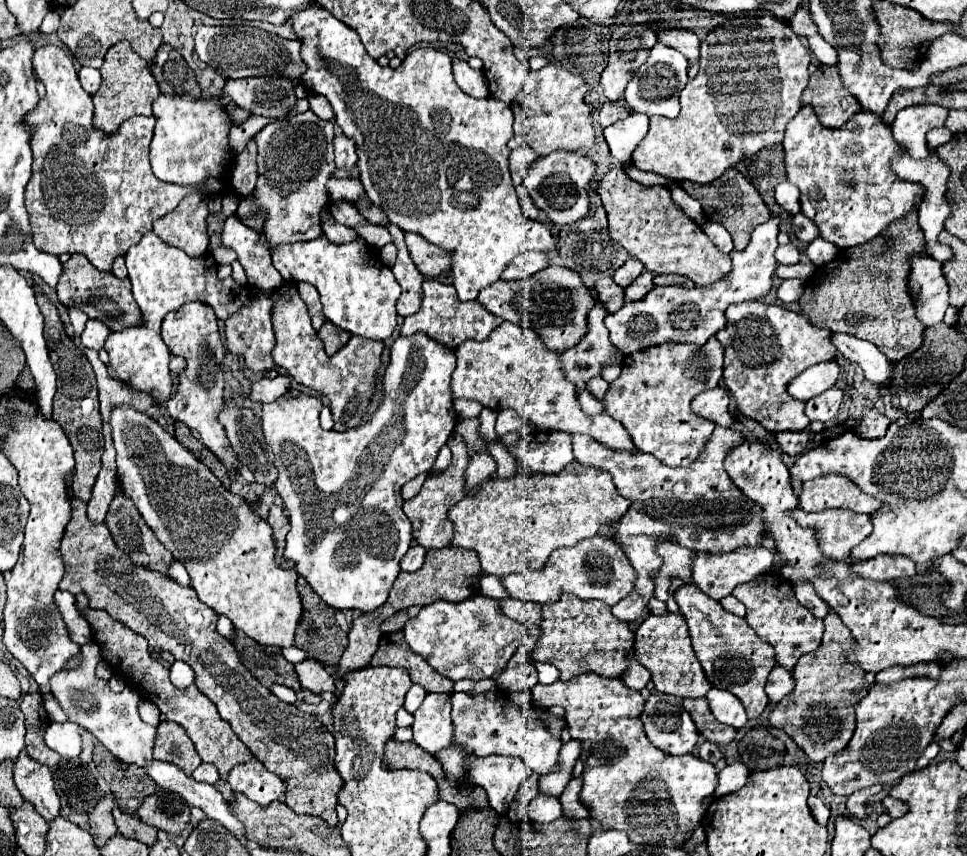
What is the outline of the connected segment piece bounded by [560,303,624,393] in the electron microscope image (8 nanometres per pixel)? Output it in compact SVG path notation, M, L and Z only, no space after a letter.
M600 303L588 315L588 333L578 347L564 351L560 355L560 365L566 379L576 387L576 391L584 391L588 381L602 375L602 369L610 363L622 363L624 355L610 343L608 331L604 325L606 311Z

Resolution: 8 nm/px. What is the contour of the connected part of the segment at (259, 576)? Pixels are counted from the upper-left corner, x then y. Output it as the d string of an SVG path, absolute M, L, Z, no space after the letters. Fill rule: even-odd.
M114 409L110 423L118 453L116 465L120 489L134 501L156 539L186 567L198 599L216 613L226 615L236 629L244 631L256 643L278 647L294 645L294 635L302 617L302 603L296 589L298 573L294 567L284 569L276 563L276 541L272 537L272 527L256 513L256 505L228 491L202 461L198 461L182 443L168 435L148 415L134 409Z

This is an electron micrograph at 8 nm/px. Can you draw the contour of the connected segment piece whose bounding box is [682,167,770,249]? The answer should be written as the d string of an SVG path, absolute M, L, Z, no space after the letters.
M734 167L726 169L720 179L716 179L716 181L712 181L712 183L706 183L706 185L692 183L692 181L682 181L682 189L684 189L690 197L694 197L694 199L698 199L698 201L702 203L702 209L704 209L704 213L706 213L706 217L708 217L710 221L718 221L718 223L722 223L722 225L730 231L730 235L732 235L732 239L734 239L734 249L744 249L744 247L748 245L748 241L750 241L752 229L754 229L756 225L760 225L760 223L764 223L764 221L770 219L768 207L764 205L760 193L752 187L752 183L750 183L746 177L744 177L738 169L734 169Z

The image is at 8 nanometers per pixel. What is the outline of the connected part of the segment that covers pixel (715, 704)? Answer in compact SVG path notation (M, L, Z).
M710 689L706 699L708 699L708 705L710 705L710 711L714 713L714 717L720 723L730 725L734 729L740 729L748 721L744 705L732 693L722 691L722 689Z

